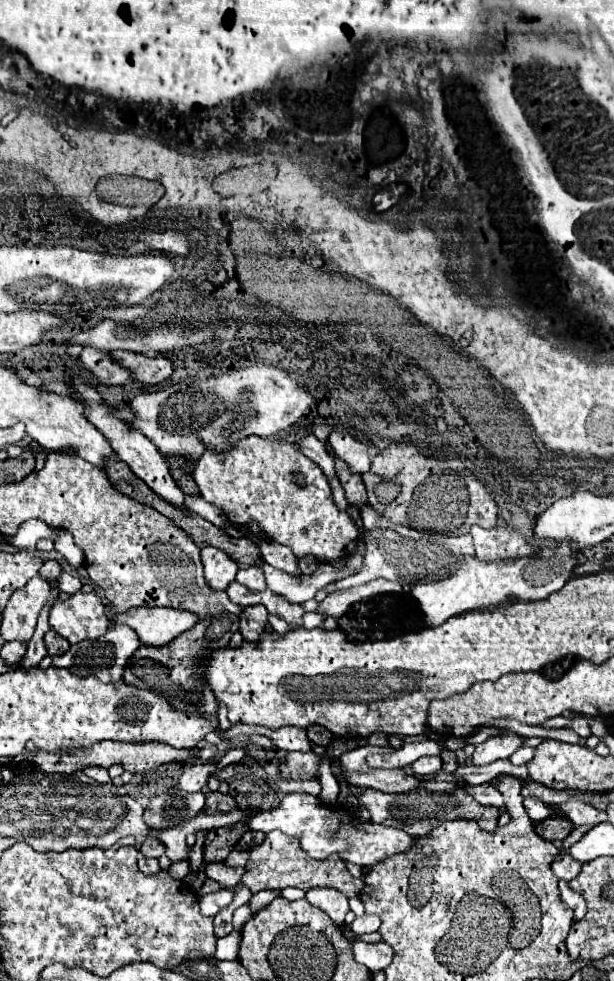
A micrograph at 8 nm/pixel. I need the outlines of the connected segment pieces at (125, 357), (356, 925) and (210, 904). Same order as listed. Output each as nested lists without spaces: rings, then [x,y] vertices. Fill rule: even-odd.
[[[114,350],[110,356],[122,368],[126,368],[136,382],[142,382],[142,384],[158,384],[172,374],[172,362],[164,356],[148,358],[128,350]]]
[[[364,914],[364,916],[356,918],[356,920],[350,924],[350,928],[352,928],[352,932],[354,932],[356,936],[368,934],[368,932],[376,932],[376,930],[380,928],[380,918],[378,918],[378,916],[368,916],[368,914]]]
[[[218,890],[214,894],[206,894],[200,898],[200,910],[204,916],[216,916],[222,908],[226,908],[234,898],[232,890]]]

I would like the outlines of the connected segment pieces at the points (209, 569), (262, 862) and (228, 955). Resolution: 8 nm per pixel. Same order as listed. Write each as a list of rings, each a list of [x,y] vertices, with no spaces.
[[[212,546],[202,548],[202,564],[204,578],[212,590],[226,590],[238,572],[236,562],[228,554]]]
[[[272,830],[270,834],[266,834],[266,840],[262,844],[252,848],[250,860],[244,866],[242,884],[248,886],[252,894],[256,894],[260,890],[284,890],[288,886],[302,888],[304,892],[314,888],[314,886],[328,886],[328,888],[336,888],[342,894],[346,894],[348,898],[352,898],[352,896],[358,896],[358,892],[364,886],[364,880],[354,878],[348,872],[346,864],[338,856],[330,856],[326,860],[312,860],[300,848],[298,838],[292,838],[292,836],[286,836],[278,830]]]
[[[233,930],[227,936],[218,938],[214,954],[215,958],[226,961],[236,960],[238,958],[241,937],[240,931]]]

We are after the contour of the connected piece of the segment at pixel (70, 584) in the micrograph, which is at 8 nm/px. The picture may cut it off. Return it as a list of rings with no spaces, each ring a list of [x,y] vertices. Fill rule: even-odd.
[[[62,572],[62,574],[54,580],[54,584],[56,584],[56,588],[58,588],[60,592],[66,592],[66,594],[74,594],[74,592],[78,592],[78,590],[82,588],[82,582],[80,582],[76,576],[72,576],[70,572]]]

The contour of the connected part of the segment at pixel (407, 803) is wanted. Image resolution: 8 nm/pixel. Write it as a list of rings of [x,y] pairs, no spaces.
[[[364,788],[358,794],[358,802],[360,802],[360,806],[364,806],[370,812],[372,822],[390,824],[394,828],[400,828],[400,830],[412,834],[412,836],[424,836],[430,830],[434,830],[438,824],[442,824],[446,820],[454,820],[454,818],[466,818],[466,820],[478,820],[478,822],[482,818],[498,820],[498,814],[494,808],[480,806],[472,796],[468,796],[460,788],[450,792],[450,796],[438,796],[438,792],[428,792],[428,790],[420,790],[420,796],[418,796],[418,792],[384,794],[384,792],[378,792],[374,788]]]

